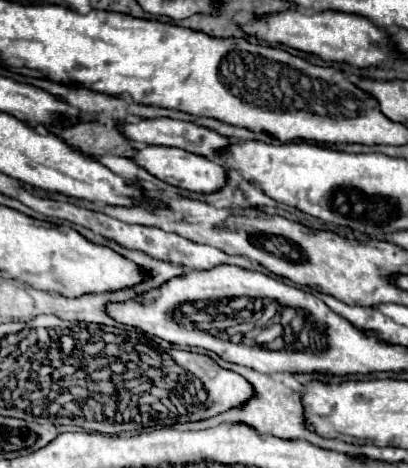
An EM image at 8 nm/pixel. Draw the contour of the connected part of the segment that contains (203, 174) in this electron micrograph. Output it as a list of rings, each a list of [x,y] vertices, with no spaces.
[[[151,145],[151,147],[141,149],[137,153],[137,157],[133,157],[133,159],[135,159],[137,165],[147,169],[157,179],[161,179],[161,181],[165,181],[169,185],[193,191],[193,193],[215,193],[227,183],[227,169],[223,165],[219,165],[219,163],[207,159],[207,157],[201,157],[201,155],[189,153],[189,151],[177,149],[177,147]]]

